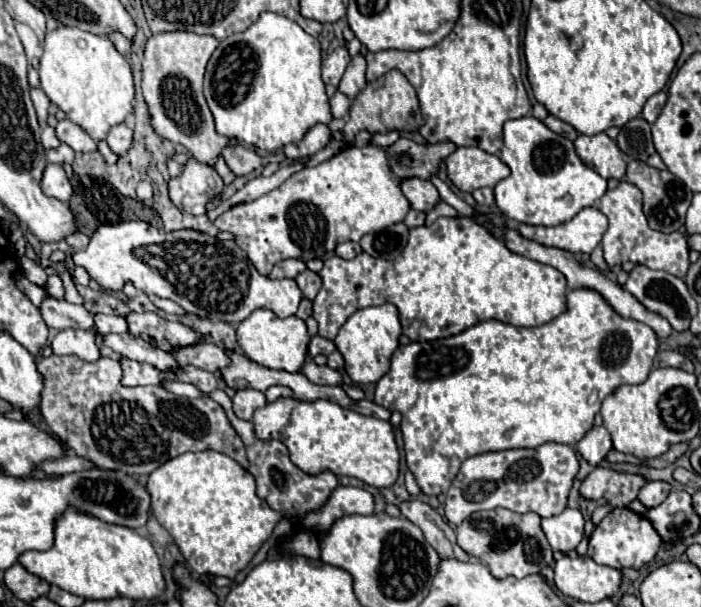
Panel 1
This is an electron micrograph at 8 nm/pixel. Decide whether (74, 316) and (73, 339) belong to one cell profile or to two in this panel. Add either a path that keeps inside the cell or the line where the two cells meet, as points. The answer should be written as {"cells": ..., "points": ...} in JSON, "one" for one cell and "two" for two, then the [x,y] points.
{"cells":"two","points":[[59,331],[66,330],[69,328],[95,331]]}

